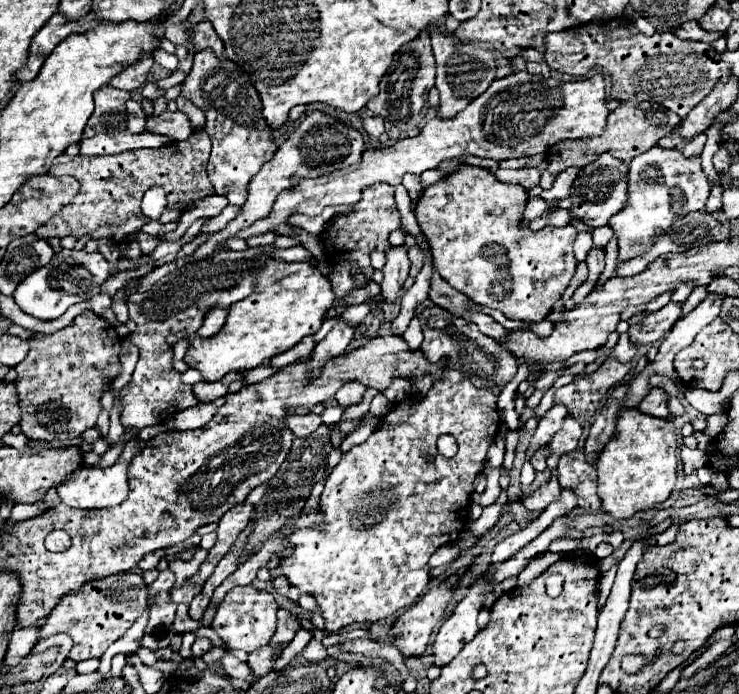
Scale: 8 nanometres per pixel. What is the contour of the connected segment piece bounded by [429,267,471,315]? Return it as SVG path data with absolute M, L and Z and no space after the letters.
M433 267L433 273L431 273L429 299L431 299L435 305L451 311L453 315L461 315L463 311L471 309L471 307L469 307L469 299L467 299L463 293L455 291L445 279L441 279L441 277L437 275L437 271L435 271L435 267Z

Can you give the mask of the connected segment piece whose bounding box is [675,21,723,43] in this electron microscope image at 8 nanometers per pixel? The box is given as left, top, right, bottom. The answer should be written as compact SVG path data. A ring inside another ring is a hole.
M687 21L681 27L675 29L675 35L679 39L691 39L691 41L703 41L703 43L713 43L715 39L723 37L723 33L719 31L703 31L703 27L699 27L697 21Z

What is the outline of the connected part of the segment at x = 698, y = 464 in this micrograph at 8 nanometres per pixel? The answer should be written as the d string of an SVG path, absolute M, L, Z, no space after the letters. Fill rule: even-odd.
M685 445L681 448L681 459L683 462L683 472L686 475L695 474L696 471L708 464L708 458L705 451L700 449L690 449Z

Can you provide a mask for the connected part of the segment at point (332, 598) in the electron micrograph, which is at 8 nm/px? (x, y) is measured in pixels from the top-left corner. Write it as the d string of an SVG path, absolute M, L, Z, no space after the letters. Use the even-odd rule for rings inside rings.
M445 369L443 375L439 379L433 381L433 387L427 391L427 395L423 395L421 399L413 399L413 397L407 397L399 403L393 405L393 409L381 419L381 425L369 435L369 439L361 445L355 445L351 447L347 453L343 453L339 465L331 471L327 483L325 483L325 489L321 493L321 511L325 515L325 527L323 531L317 531L317 529L303 529L303 531L295 531L295 535L291 535L291 545L293 545L293 555L285 557L281 563L279 563L279 569L273 569L271 571L271 577L277 577L277 575L285 575L289 579L291 585L297 585L303 593L311 593L321 611L323 611L323 619L325 619L325 627L327 631L337 631L345 625L351 625L351 623L365 623L365 621L377 621L377 619L383 619L403 607L409 607L415 603L415 599L419 595L425 593L427 589L427 583L429 583L429 567L427 567L427 561L429 557L441 547L441 545L447 545L447 543L453 543L457 539L457 535L465 529L467 525L467 507L469 507L469 497L473 493L473 479L477 477L477 473L481 473L483 469L483 463L485 463L485 457L487 457L487 449L489 445L493 443L495 439L495 433L499 429L499 411L497 411L497 395L501 393L501 385L495 385L491 389L475 389L475 387L469 387L469 381L463 377L463 373L459 371L453 371L453 369ZM443 433L451 433L455 439L457 439L457 445L459 445L459 451L453 459L447 459L443 455L439 455L437 447L435 447L435 441L439 435Z

